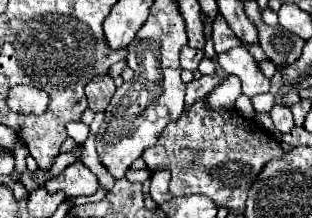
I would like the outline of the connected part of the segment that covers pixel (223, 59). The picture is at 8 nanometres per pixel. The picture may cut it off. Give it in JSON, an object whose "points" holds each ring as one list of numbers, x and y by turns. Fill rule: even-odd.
{"points":[[238,46,220,54,218,62,228,74,234,74,240,78,242,92,248,98,270,90,270,80,260,72,258,62,244,46]]}

